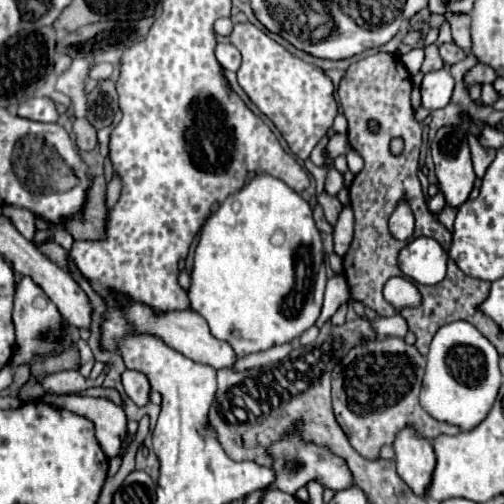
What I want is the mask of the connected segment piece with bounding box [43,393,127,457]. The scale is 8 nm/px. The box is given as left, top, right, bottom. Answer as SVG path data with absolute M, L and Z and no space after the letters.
M77 393L69 395L43 395L43 403L61 407L75 415L89 419L95 425L95 439L99 441L107 457L119 455L121 441L127 435L127 419L119 405L107 399L83 397Z

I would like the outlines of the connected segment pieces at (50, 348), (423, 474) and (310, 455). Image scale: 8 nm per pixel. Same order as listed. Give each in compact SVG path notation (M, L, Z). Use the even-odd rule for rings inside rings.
M23 277L17 283L17 291L15 291L15 307L13 307L13 323L15 323L15 333L17 333L17 341L13 347L13 357L11 363L19 365L19 363L29 363L33 359L35 353L39 355L49 355L55 353L61 343L57 343L57 337L61 333L61 325L63 319L55 307L55 303L45 295L45 291L41 291L41 287L37 287L37 283L33 283L33 279Z
M403 429L397 435L395 463L399 477L411 487L417 497L427 497L437 457L429 439L419 437L413 429Z
M295 431L285 435L277 443L273 443L267 451L275 455L275 461L273 461L271 467L277 473L277 481L271 485L271 489L281 489L281 491L285 491L289 495L295 495L295 491L299 487L307 485L311 479L317 479L323 487L329 487L329 489L335 489L335 491L341 491L341 489L353 485L353 477L351 477L351 473L349 473L343 459L331 455L325 447L317 447L315 443L299 441Z

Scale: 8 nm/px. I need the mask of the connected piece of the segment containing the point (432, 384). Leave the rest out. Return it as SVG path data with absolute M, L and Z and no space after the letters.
M465 321L443 325L435 333L427 355L421 407L437 421L459 425L461 431L469 431L487 417L495 403L501 379L497 349L481 335L481 331L477 331L477 327Z

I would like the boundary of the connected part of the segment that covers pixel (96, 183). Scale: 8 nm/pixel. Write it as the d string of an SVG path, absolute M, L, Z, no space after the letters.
M93 175L93 185L87 195L87 207L83 213L83 221L69 219L65 223L65 229L73 235L73 239L81 239L81 241L105 239L105 215L109 215L105 193L107 193L105 177Z

